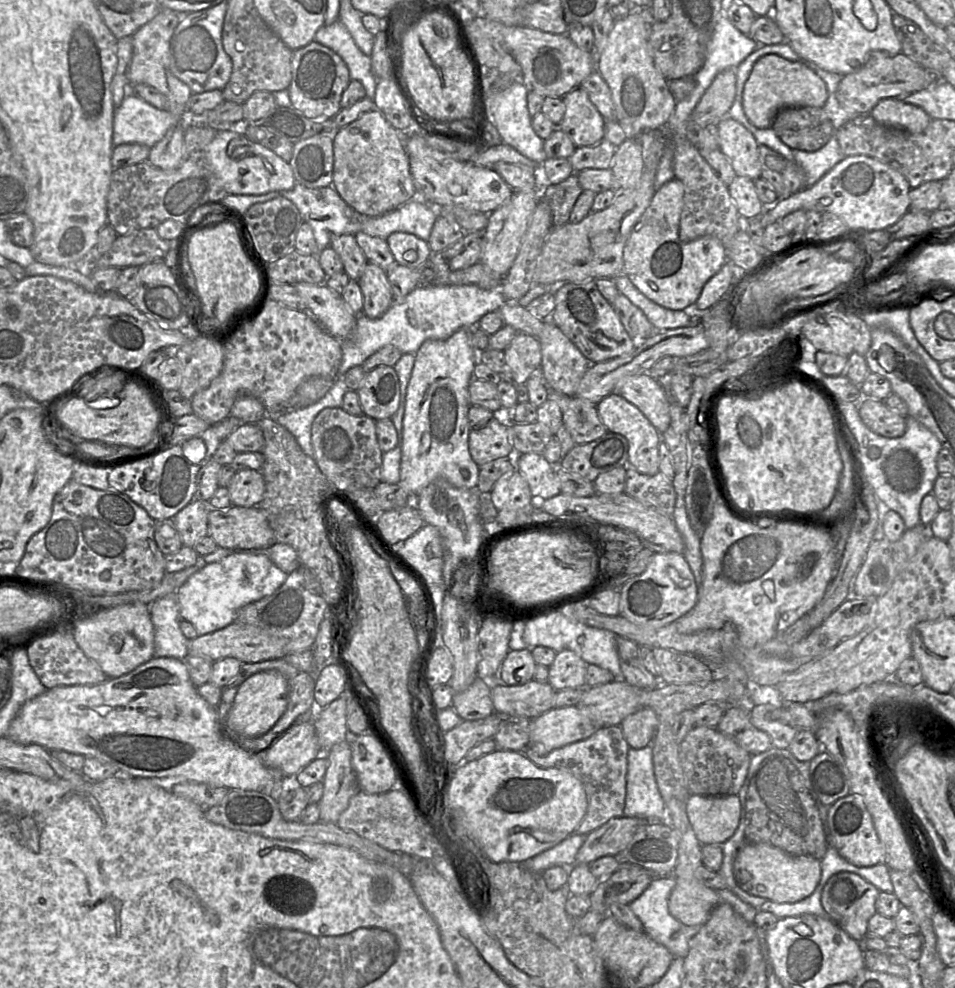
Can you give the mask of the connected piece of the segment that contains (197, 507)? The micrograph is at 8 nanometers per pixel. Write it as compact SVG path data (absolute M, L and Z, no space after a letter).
M195 498L173 517L174 523L178 532L180 533L184 546L193 548L200 539L208 535L209 509L215 508L209 508L208 502L203 502L200 499Z

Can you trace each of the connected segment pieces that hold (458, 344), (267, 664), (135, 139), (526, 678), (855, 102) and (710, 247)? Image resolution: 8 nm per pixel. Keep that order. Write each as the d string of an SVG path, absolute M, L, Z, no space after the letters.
M461 328L445 340L428 339L415 353L415 361L406 391L405 409L402 420L402 447L399 485L409 495L416 496L437 478L443 478L457 488L476 489L480 466L472 459L468 436L470 422L468 411L471 406L469 384L473 370L480 362L477 351L471 345L470 330Z
M283 658L264 660L254 663L242 663L238 674L223 688L223 692L231 687L239 687L251 675L261 671L277 671L284 675L289 681L288 705L284 714L279 718L276 724L265 734L247 738L237 735L233 732L227 732L227 736L245 748L265 747L270 744L273 738L279 733L287 731L294 723L299 720L307 720L308 713L316 711L314 706L314 689L315 689L315 674L299 671L294 666L286 662Z
M130 86L129 93L124 97L121 105L115 109L112 142L113 146L122 144L142 144L148 147L153 147L166 135L171 126L174 125L174 117L166 110L160 110L151 104L147 103L132 92Z
M531 648L509 650L499 668L499 680L508 686L523 685L534 679L535 665Z
M883 51L870 53L867 62L857 71L842 77L836 98L840 105L850 113L870 114L871 110L882 99L904 97L934 86L936 71L927 71L903 53L891 56Z
M673 178L654 194L650 205L633 227L623 251L623 273L648 299L672 309L693 307L706 282L728 261L722 242L702 236L685 242L679 237L684 185Z

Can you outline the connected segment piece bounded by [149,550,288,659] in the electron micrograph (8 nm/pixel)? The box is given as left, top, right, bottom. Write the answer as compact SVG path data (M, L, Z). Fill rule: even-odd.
M237 550L218 562L205 565L191 575L176 591L153 601L150 605L150 616L154 626L154 656L184 659L189 653L190 640L180 629L180 621L186 620L193 624L197 636L217 631L233 623L241 608L273 594L286 581L288 574L279 569L265 552Z

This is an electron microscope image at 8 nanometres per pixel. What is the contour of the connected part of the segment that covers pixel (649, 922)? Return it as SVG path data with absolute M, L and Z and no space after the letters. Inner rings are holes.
M673 875L655 877L644 892L628 905L642 922L644 931L649 937L665 946L674 958L685 959L689 952L689 942L699 932L702 925L687 926L669 913L668 900L675 884Z

